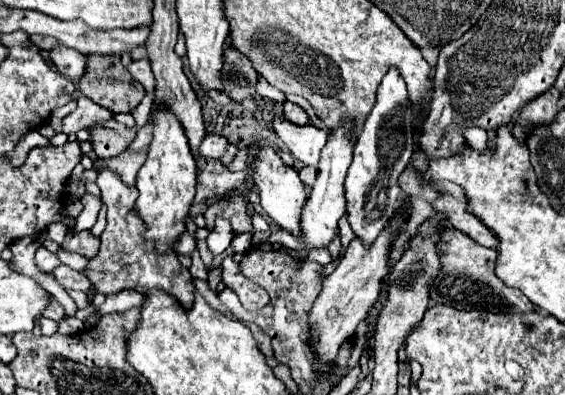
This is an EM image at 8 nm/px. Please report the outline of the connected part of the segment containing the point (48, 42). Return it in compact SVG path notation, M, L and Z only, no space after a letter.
M30 35L30 41L40 47L40 49L54 49L54 45L58 45L58 41L54 41L54 37L46 37L46 35Z

